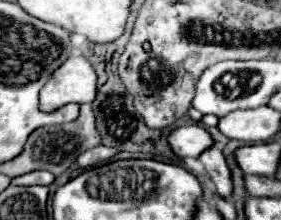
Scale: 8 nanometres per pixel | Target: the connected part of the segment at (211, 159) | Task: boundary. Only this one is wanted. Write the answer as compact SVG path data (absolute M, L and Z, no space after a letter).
M215 146L215 148L209 148L209 152L201 154L199 160L203 162L205 170L209 172L211 180L215 182L215 188L217 188L217 194L225 200L231 198L233 194L233 180L231 180L231 170L225 162L225 156L223 152Z

